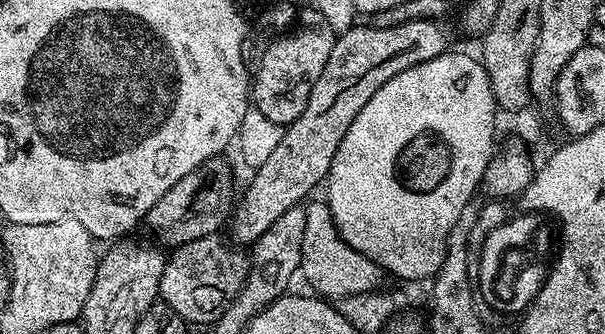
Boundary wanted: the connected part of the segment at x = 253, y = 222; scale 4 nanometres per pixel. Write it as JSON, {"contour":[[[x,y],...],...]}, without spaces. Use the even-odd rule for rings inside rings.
{"contour":[[[428,19],[405,20],[403,24],[387,28],[355,26],[335,39],[332,54],[328,54],[328,66],[324,66],[324,74],[316,78],[308,106],[304,106],[304,114],[300,114],[300,118],[296,118],[283,131],[280,143],[264,161],[264,166],[253,169],[251,176],[254,177],[246,193],[239,198],[234,217],[231,220],[229,217],[229,239],[235,245],[253,245],[260,234],[264,234],[264,230],[268,230],[268,226],[280,218],[280,214],[297,207],[317,184],[319,187],[325,181],[330,173],[332,158],[348,126],[352,126],[352,118],[356,118],[368,98],[372,98],[372,94],[376,94],[384,82],[447,51],[446,32],[438,24],[441,23]]]}

